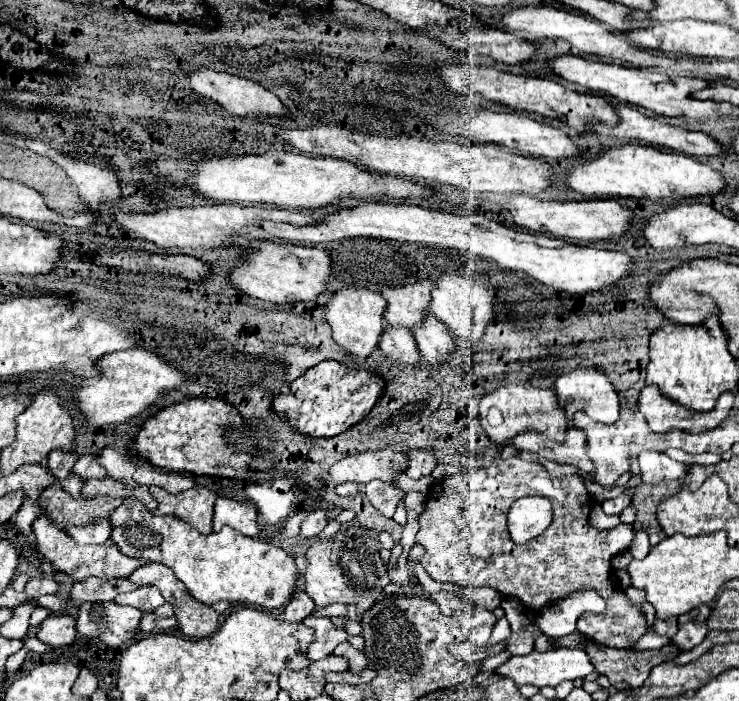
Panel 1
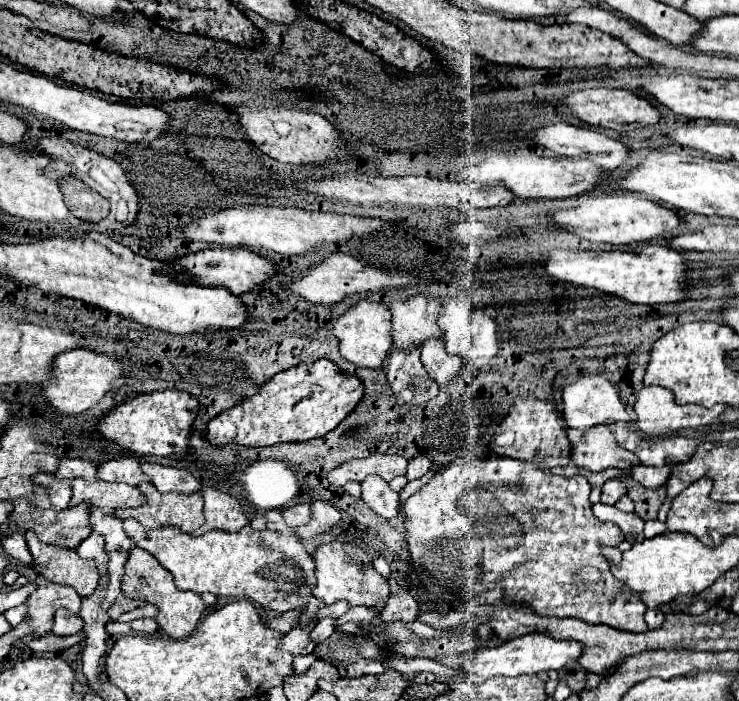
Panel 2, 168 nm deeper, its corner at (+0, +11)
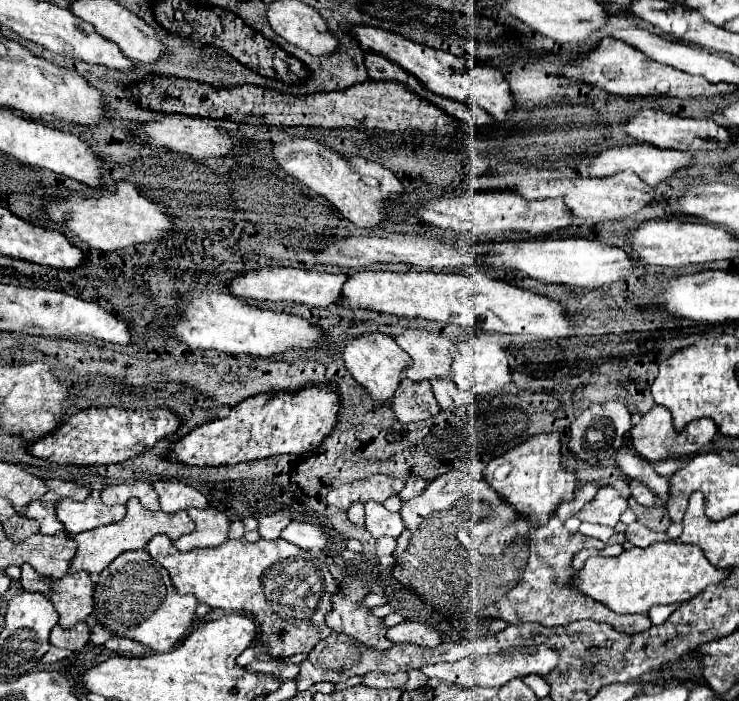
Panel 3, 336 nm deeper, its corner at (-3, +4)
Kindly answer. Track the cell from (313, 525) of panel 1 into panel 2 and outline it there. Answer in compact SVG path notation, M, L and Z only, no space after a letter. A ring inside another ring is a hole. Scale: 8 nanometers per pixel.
M294 505L294 507L288 507L288 509L282 511L282 517L284 517L284 523L288 527L296 527L296 525L308 523L310 521L310 505Z

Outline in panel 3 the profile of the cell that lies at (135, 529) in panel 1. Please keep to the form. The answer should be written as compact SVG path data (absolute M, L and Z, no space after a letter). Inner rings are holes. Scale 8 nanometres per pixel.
M157 534L151 538L151 542L147 542L145 550L169 572L173 586L179 594L193 594L199 602L209 604L211 608L253 614L261 624L261 642L273 658L289 658L293 654L311 652L319 640L329 636L325 614L331 610L331 594L335 592L337 582L321 560L311 558L309 552L289 544L283 538L259 542L247 542L245 538L227 540L225 544L215 548L179 552L167 534Z

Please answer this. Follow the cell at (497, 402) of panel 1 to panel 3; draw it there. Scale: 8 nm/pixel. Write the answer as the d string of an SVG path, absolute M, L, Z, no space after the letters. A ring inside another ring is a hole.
M559 432L537 434L503 456L493 458L483 470L483 478L519 512L533 518L535 526L547 522L547 516L557 508L561 500L571 500L575 492L575 472L561 466L561 436Z

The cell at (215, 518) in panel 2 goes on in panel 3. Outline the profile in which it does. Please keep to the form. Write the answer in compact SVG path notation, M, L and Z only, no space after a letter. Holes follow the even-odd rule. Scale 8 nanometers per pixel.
M189 508L187 514L195 522L195 532L181 536L175 540L177 550L187 552L193 548L209 548L219 546L229 538L229 518L225 512L219 512L215 508Z

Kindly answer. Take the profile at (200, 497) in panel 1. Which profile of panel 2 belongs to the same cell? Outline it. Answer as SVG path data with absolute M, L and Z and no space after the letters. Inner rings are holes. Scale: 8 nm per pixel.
M142 483L140 493L146 495L146 503L136 509L116 509L114 517L120 521L134 517L144 527L180 527L184 533L192 533L204 523L202 515L202 495L182 495L182 493L158 493L154 485Z

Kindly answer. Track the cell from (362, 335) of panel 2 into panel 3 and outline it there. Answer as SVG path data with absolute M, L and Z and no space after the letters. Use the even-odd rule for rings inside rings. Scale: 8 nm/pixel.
M371 332L371 334L363 334L363 336L355 336L347 342L345 350L343 350L343 362L347 366L347 370L351 372L351 376L369 390L371 398L377 404L389 402L399 386L401 380L401 370L411 364L407 352L401 350L401 346L395 342L393 336L383 334L383 332Z

